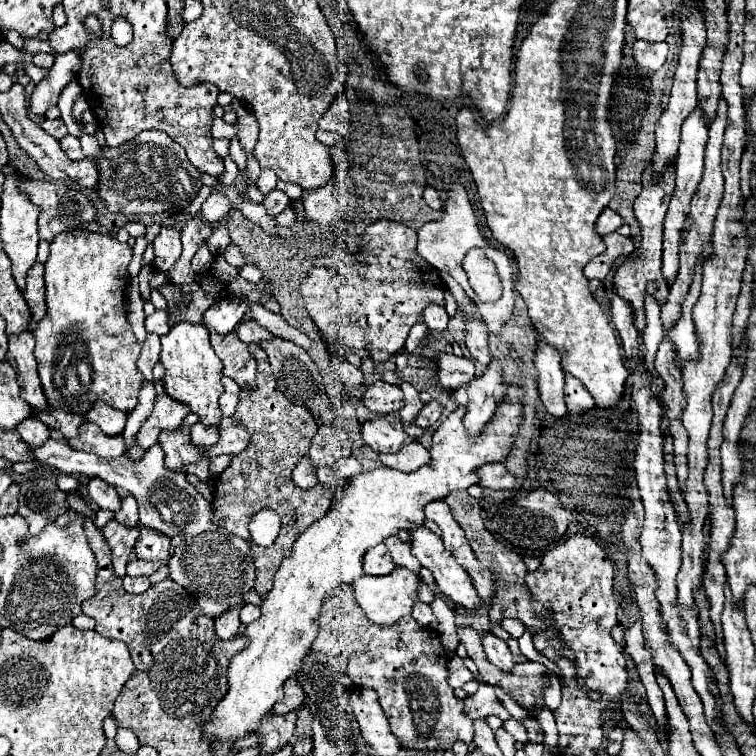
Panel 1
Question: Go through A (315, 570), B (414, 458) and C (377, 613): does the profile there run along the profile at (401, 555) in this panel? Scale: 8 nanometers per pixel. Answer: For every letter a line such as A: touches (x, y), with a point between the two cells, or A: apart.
A: touches (388, 537)
B: apart
C: touches (407, 568)

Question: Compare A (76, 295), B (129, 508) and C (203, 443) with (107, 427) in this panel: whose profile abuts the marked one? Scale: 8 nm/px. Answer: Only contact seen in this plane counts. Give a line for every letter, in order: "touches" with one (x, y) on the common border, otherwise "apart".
A: touches (108, 404)
B: apart
C: apart

